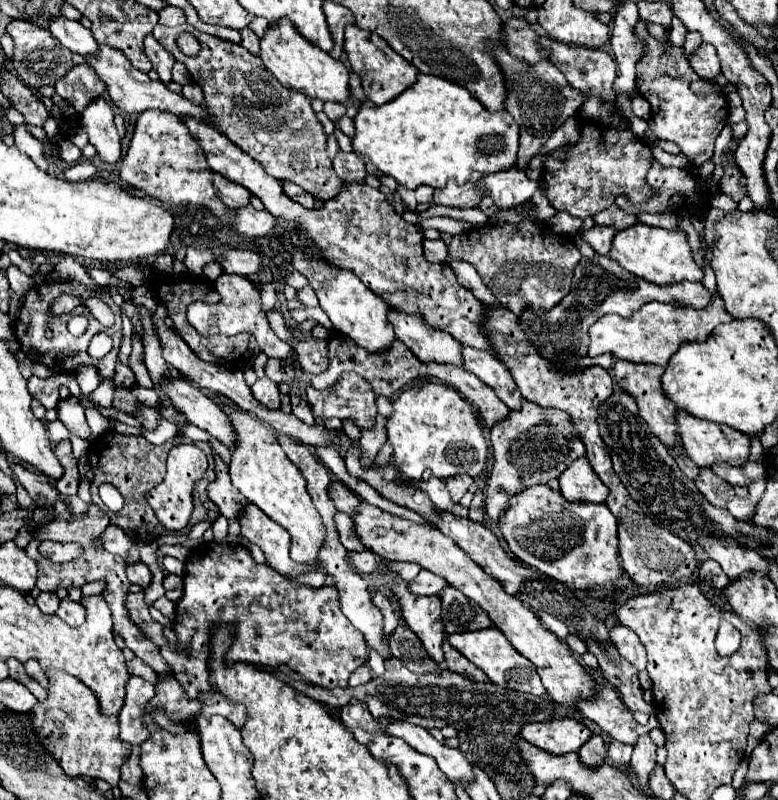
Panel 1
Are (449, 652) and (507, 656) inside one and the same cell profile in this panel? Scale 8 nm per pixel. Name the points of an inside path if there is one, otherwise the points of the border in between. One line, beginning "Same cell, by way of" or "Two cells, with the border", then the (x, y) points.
Two cells, with the border (447, 636), (450, 644), (471, 663), (474, 663), (480, 670), (483, 670), (488, 680)

